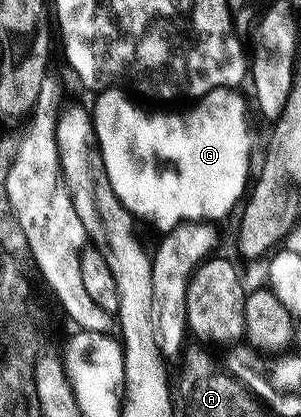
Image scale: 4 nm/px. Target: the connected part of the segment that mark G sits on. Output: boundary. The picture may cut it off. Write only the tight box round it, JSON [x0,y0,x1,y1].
[92,88,251,232]

